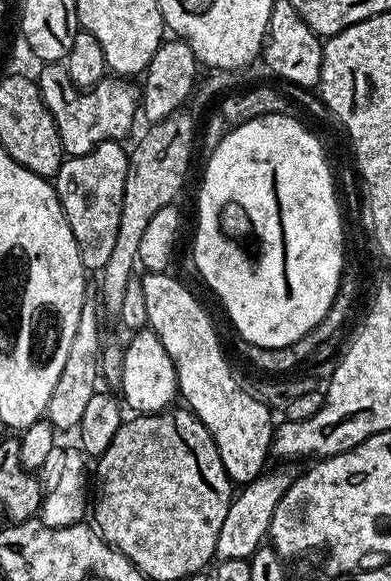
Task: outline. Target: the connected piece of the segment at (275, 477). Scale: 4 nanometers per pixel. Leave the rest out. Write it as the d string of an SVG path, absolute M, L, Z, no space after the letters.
M283 462L277 466L279 467L271 471L268 469L260 473L255 480L251 480L250 483L244 485L232 499L215 547L214 557L218 561L250 559L250 556L259 547L262 547L264 540L270 533L273 510L277 508L277 502L287 493L289 486L299 475L294 463Z

